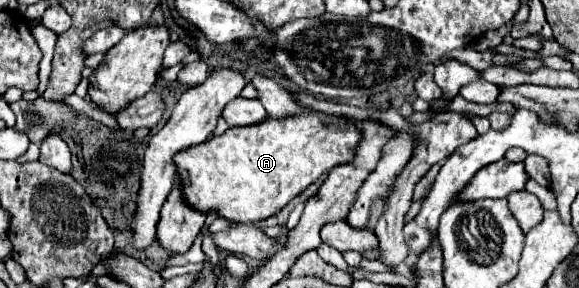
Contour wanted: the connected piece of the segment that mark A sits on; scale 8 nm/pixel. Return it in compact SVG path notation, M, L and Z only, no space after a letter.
M312 111L284 117L282 121L268 117L262 125L230 127L218 137L214 135L196 147L180 151L174 161L184 185L184 199L204 213L216 209L234 223L254 223L276 215L320 175L354 159L362 131L342 115L332 117L334 121L346 121L348 129L330 129Z

